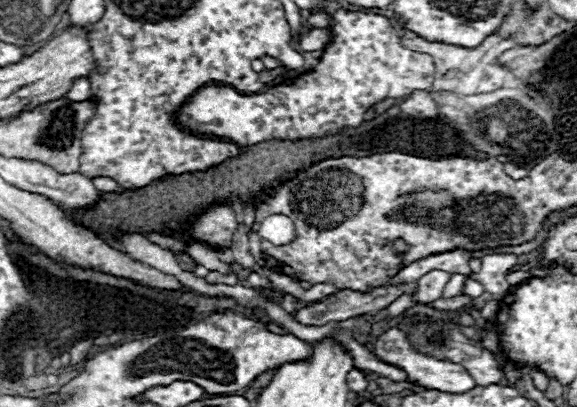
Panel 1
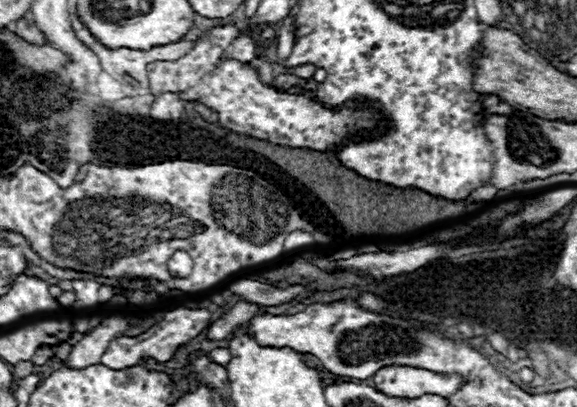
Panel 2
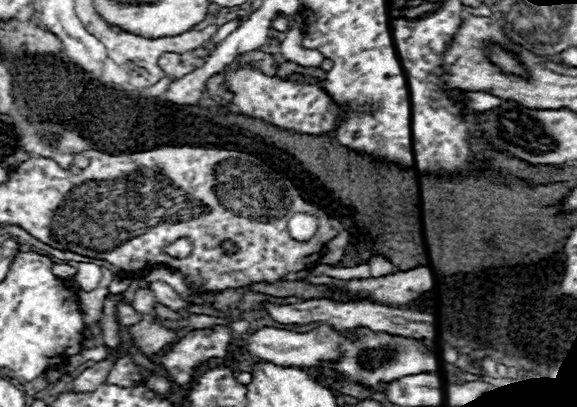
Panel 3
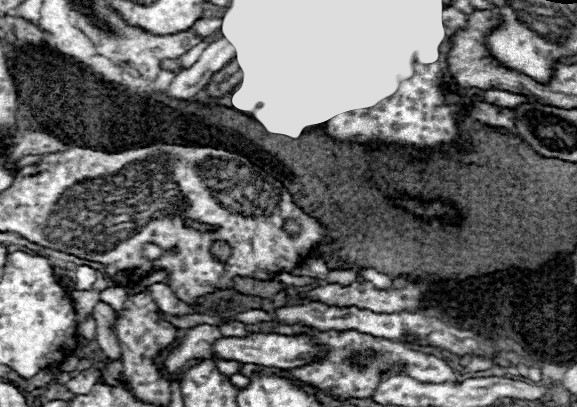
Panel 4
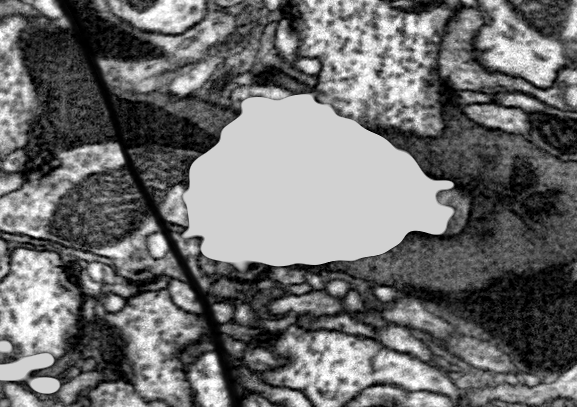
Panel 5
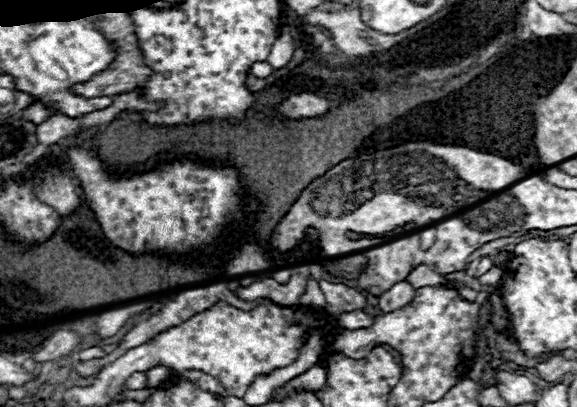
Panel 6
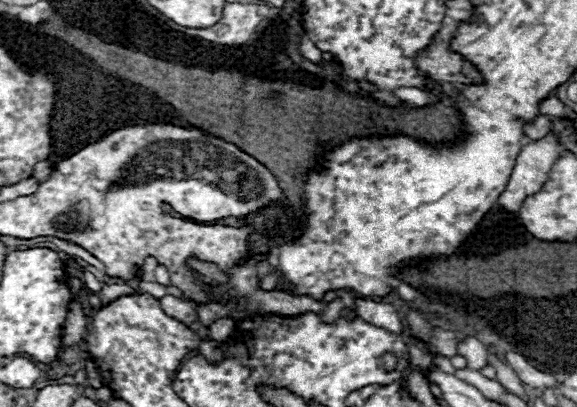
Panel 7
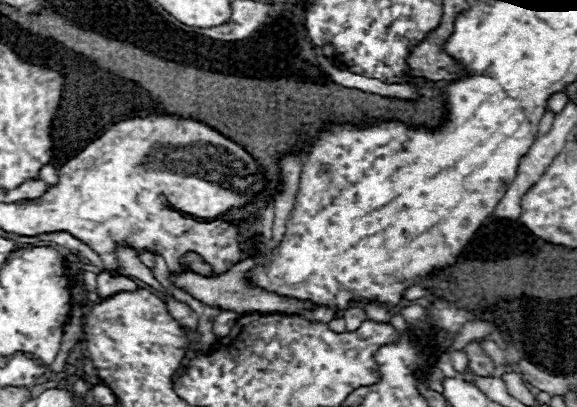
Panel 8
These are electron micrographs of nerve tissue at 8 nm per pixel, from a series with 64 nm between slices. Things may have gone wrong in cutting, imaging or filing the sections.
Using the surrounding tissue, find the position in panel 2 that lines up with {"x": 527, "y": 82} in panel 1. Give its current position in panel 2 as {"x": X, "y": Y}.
{"x": 50, "y": 88}

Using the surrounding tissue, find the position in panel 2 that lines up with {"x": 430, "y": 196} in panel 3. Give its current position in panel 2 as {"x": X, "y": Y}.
{"x": 443, "y": 211}

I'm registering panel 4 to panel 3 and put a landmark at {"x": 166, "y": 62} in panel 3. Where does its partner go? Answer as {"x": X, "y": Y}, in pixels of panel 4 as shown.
{"x": 158, "y": 64}

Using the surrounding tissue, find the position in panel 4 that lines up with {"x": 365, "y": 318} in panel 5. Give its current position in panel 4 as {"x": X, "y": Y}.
{"x": 375, "y": 313}

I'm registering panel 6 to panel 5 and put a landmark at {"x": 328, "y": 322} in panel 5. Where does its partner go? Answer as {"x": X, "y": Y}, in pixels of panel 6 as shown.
{"x": 233, "y": 303}

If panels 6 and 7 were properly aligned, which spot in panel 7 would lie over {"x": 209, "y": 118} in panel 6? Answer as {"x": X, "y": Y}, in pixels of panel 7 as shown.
{"x": 369, "y": 110}

